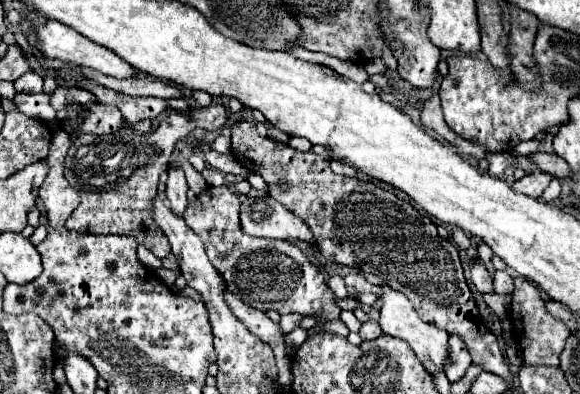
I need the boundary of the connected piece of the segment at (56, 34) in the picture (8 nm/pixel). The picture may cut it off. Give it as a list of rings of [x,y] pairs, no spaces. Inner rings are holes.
[[[48,21],[46,25],[42,25],[38,29],[38,49],[50,59],[60,59],[60,61],[70,61],[70,63],[76,63],[76,65],[84,65],[84,67],[96,69],[96,71],[100,71],[104,75],[112,75],[116,79],[136,77],[136,69],[130,63],[126,63],[124,59],[120,59],[110,49],[86,39],[84,35],[80,35],[72,27],[64,25],[64,23],[58,23],[58,21]]]

